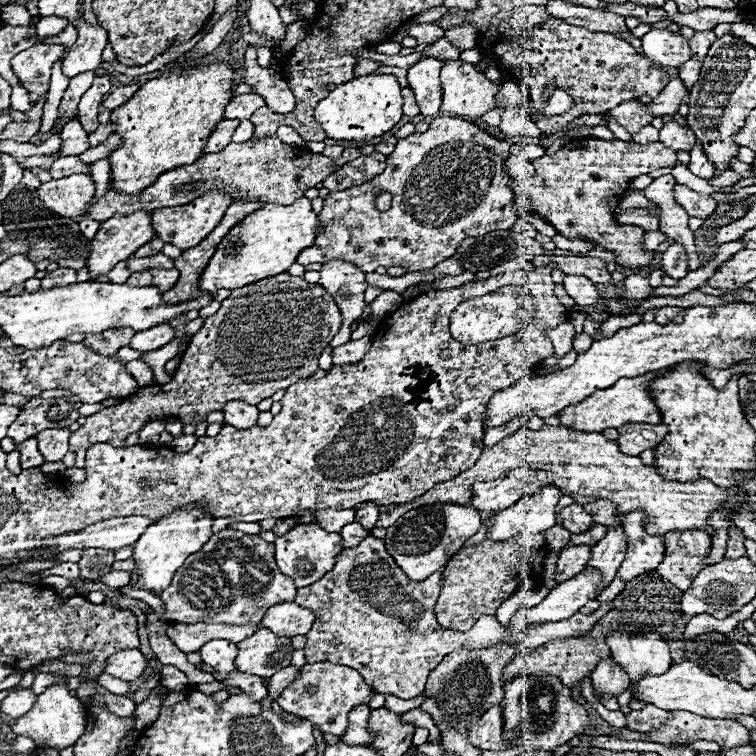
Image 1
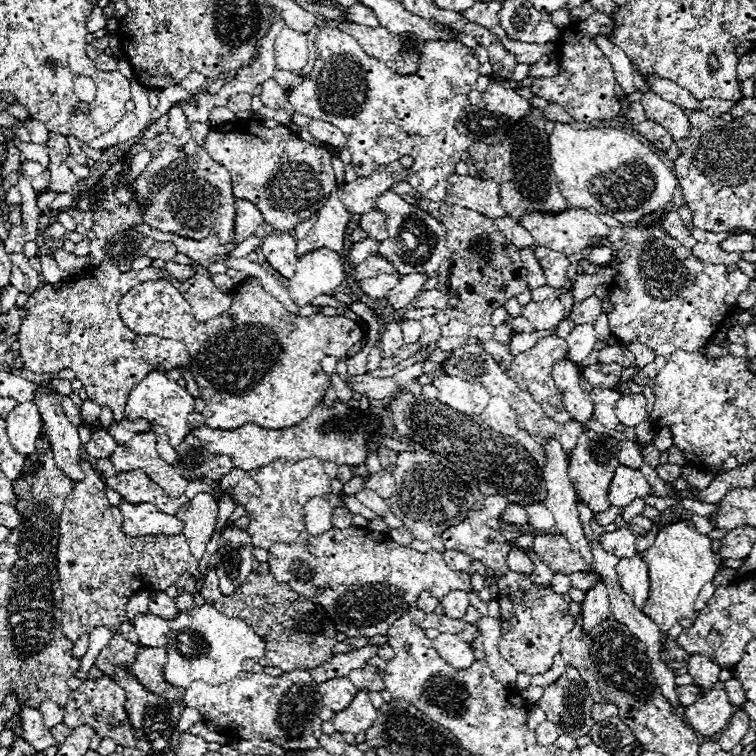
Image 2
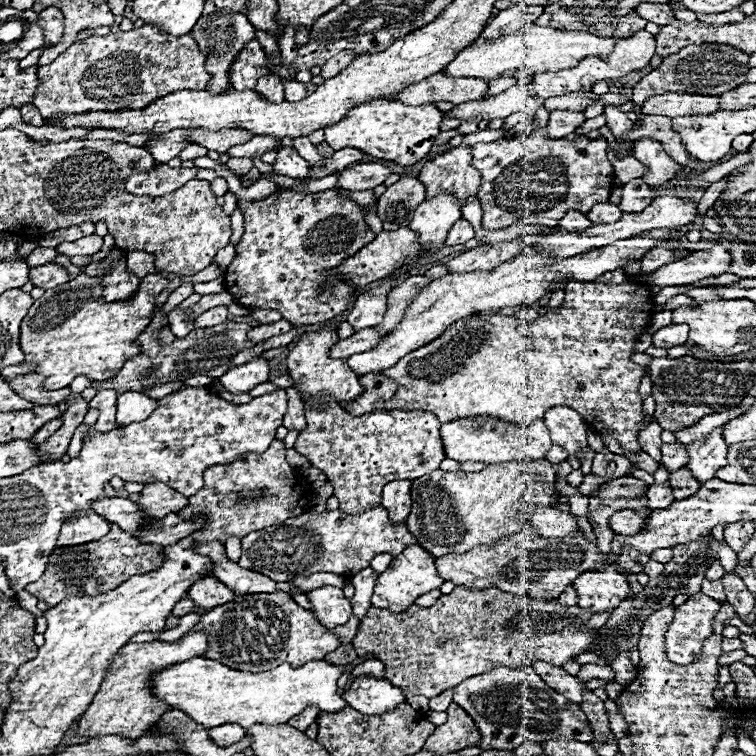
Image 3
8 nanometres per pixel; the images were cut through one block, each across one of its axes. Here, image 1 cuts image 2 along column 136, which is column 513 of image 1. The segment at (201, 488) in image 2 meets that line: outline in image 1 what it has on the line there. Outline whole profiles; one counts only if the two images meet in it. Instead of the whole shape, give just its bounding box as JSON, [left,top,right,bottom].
[380,426,734,534]

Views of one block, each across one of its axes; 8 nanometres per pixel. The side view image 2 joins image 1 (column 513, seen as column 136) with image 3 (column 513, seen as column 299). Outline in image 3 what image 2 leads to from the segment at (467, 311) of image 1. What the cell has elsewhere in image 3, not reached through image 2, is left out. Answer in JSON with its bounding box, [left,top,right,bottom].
[342,270,654,450]

